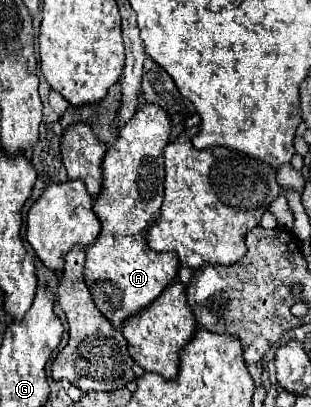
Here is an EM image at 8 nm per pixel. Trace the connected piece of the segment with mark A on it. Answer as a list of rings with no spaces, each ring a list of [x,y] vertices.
[[[140,105],[138,113],[120,127],[114,145],[102,161],[104,187],[94,203],[102,223],[98,241],[86,249],[84,281],[94,305],[104,317],[122,329],[124,321],[148,307],[178,275],[178,255],[156,253],[148,247],[146,233],[160,217],[164,199],[164,147],[170,143],[170,119],[158,105]]]

